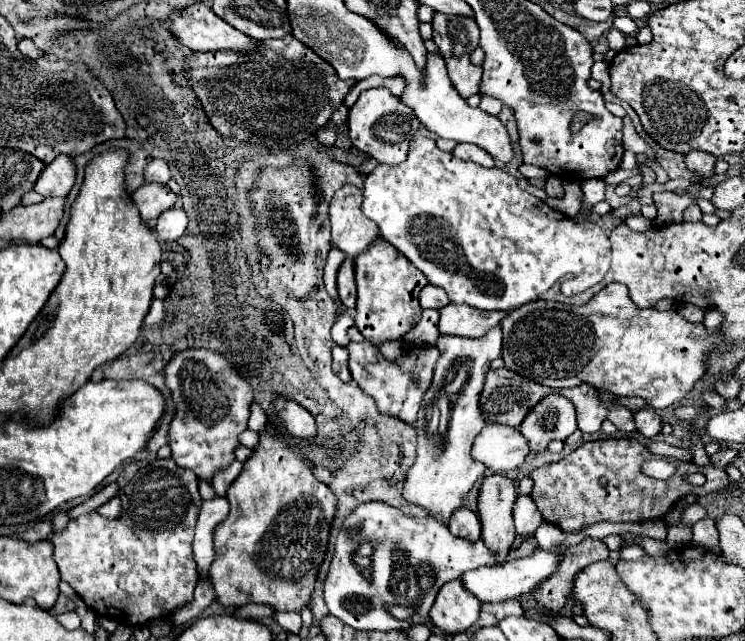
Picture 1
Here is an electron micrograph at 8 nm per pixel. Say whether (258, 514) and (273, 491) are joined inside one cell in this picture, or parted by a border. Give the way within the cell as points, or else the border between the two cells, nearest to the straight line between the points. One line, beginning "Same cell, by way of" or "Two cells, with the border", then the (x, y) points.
Same cell, by way of (274, 508)

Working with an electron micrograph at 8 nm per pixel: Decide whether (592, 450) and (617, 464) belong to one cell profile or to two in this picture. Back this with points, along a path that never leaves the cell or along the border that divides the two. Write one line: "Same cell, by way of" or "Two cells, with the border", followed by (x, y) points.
Same cell, by way of (610, 461)

